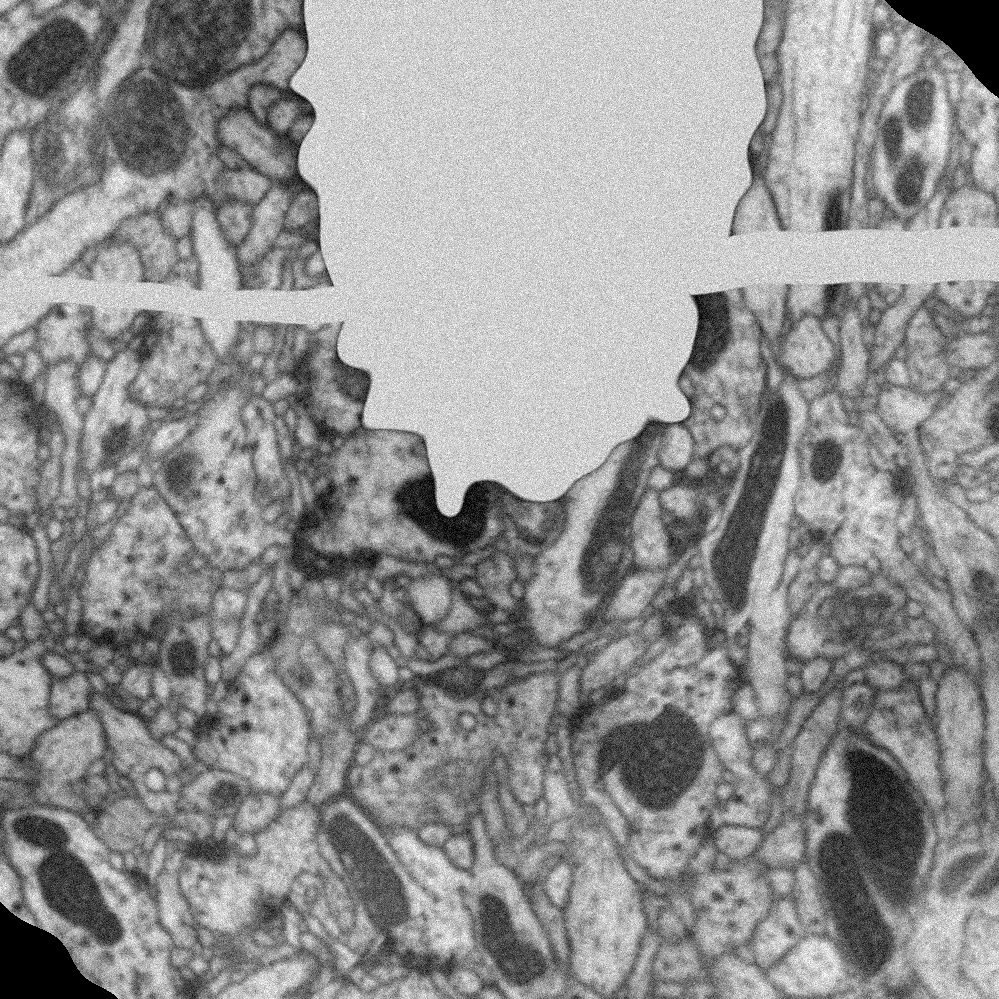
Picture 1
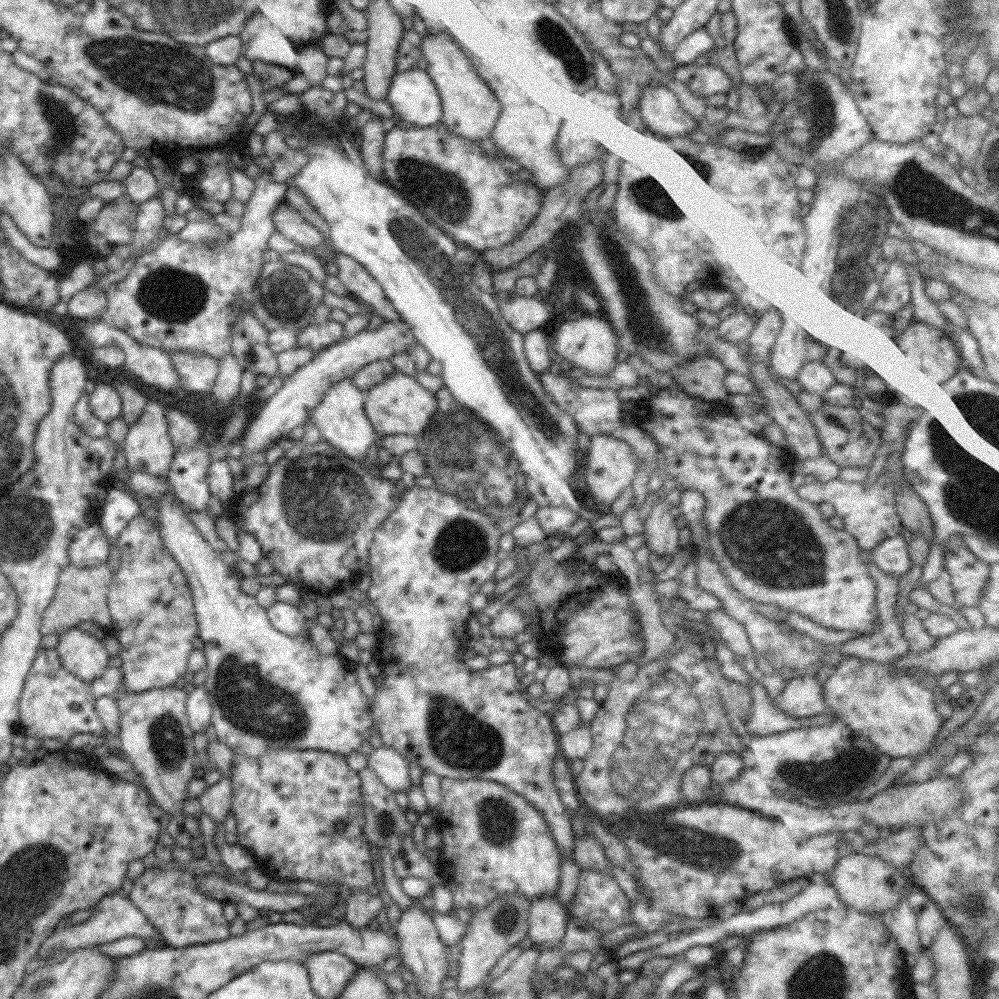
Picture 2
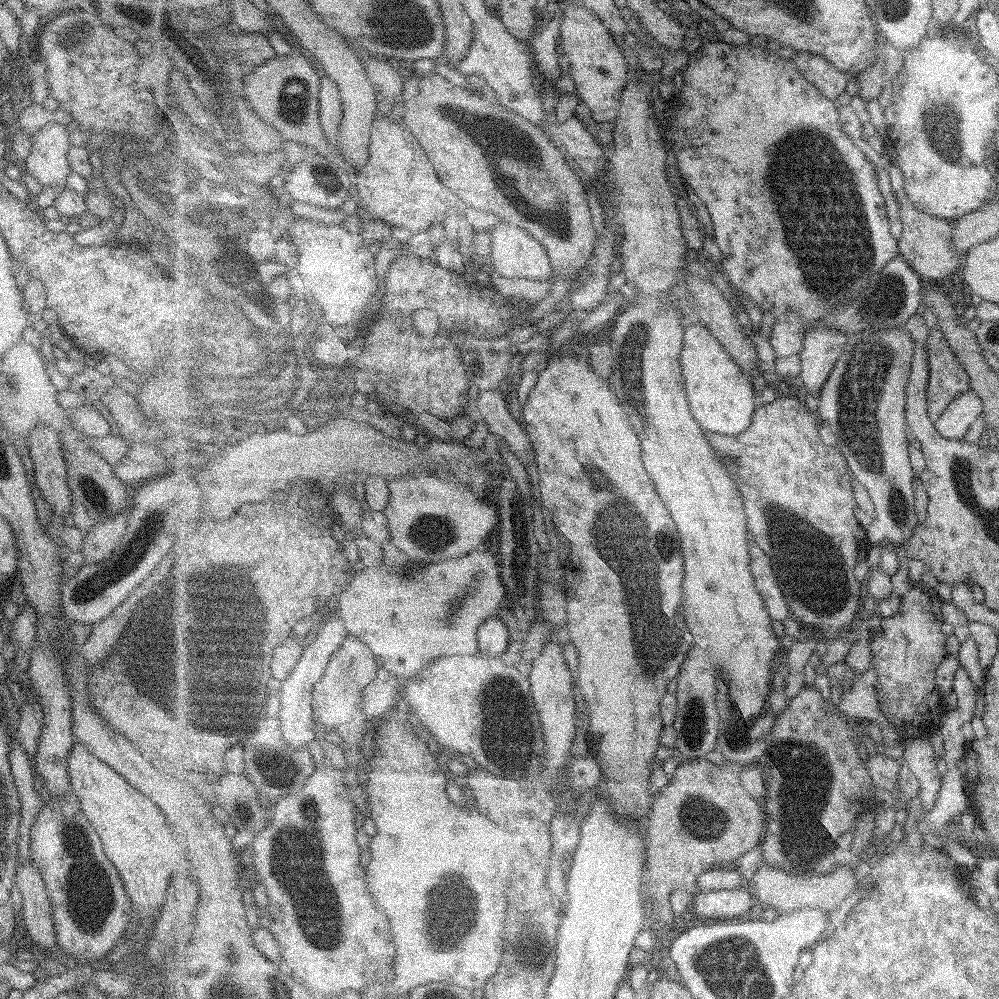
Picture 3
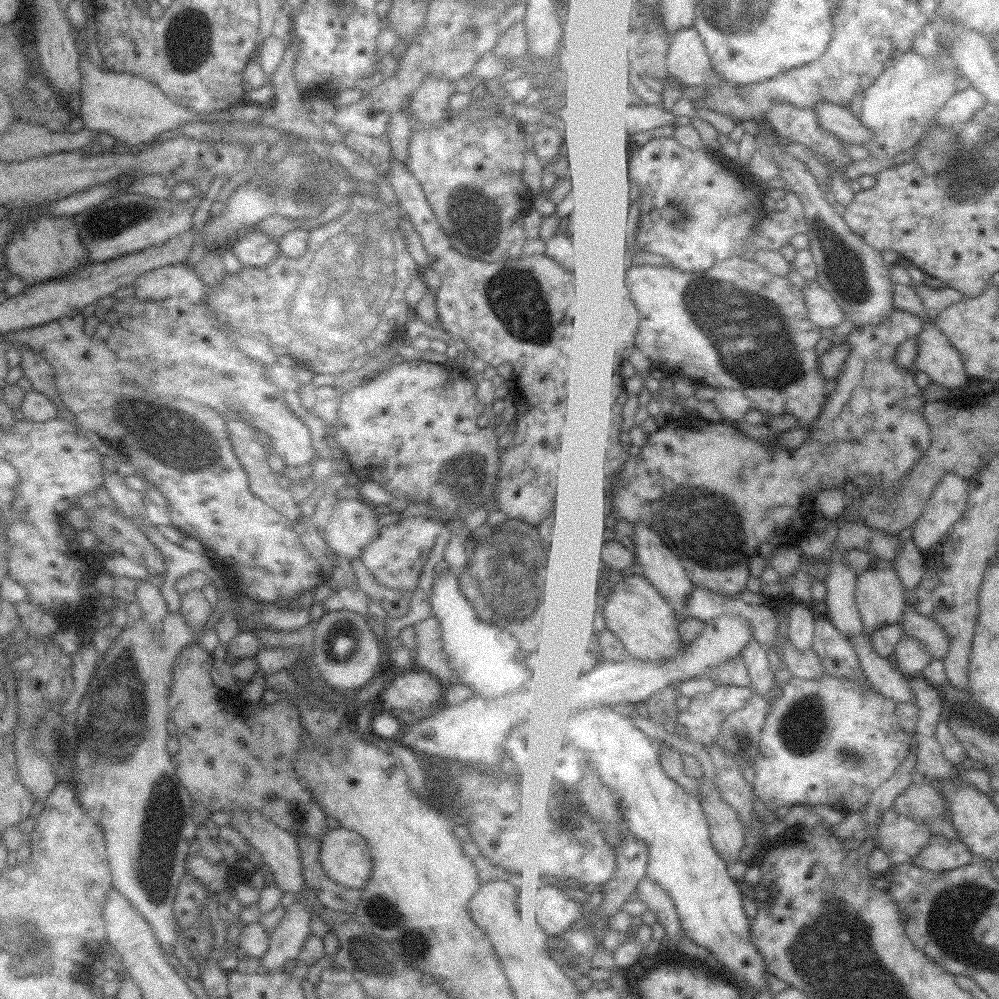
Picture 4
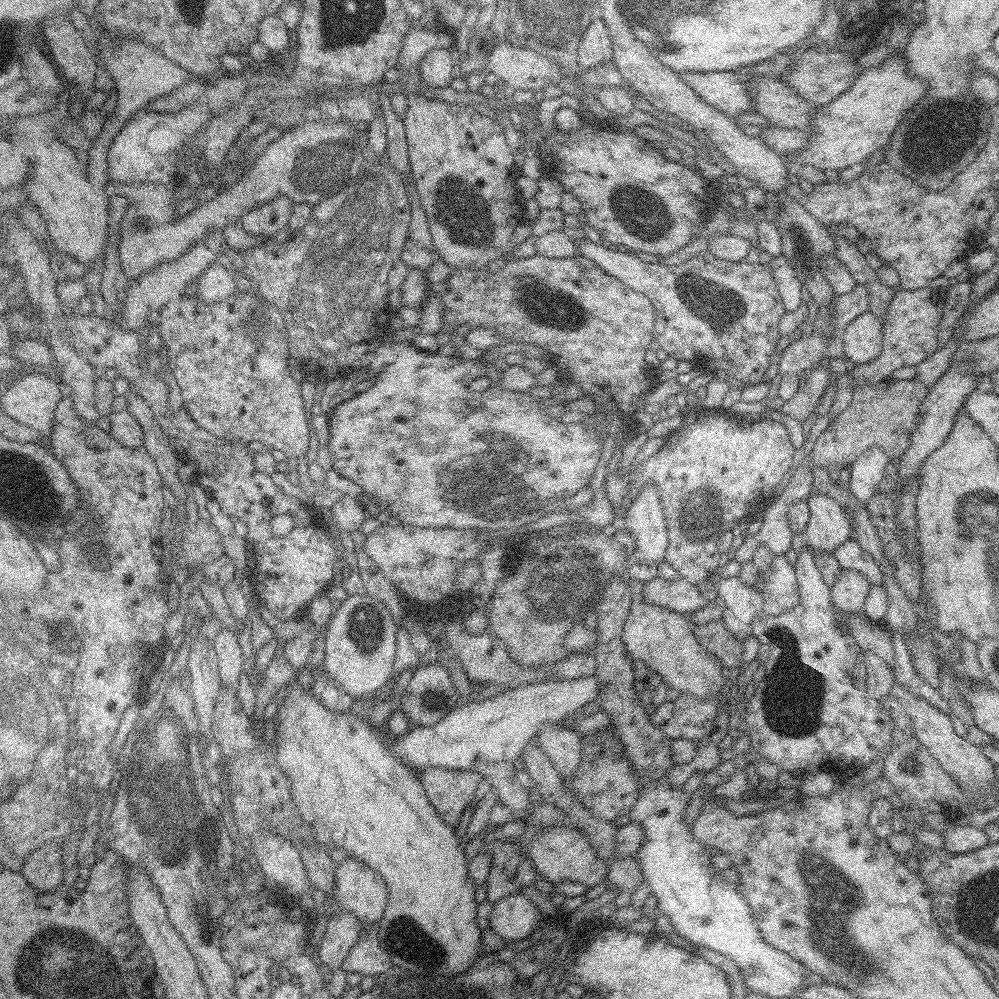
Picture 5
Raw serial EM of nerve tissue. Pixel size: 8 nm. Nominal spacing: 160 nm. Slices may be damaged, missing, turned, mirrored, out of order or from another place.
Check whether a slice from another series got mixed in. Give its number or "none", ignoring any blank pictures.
3

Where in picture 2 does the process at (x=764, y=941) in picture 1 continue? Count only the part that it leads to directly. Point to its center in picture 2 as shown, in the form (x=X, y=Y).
(x=967, y=573)

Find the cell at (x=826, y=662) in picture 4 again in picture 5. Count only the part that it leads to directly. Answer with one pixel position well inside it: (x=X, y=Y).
(x=779, y=587)

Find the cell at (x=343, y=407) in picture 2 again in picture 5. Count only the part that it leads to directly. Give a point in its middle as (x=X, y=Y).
(x=645, y=516)

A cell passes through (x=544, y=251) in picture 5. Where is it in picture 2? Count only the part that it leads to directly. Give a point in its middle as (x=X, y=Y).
(x=392, y=770)

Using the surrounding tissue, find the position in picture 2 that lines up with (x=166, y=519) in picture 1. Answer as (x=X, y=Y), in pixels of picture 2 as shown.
(x=263, y=745)

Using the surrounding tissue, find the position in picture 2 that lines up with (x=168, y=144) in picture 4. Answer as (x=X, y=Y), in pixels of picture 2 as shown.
(x=812, y=845)

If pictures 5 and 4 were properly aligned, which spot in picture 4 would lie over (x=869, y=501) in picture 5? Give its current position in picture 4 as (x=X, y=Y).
(x=932, y=556)

